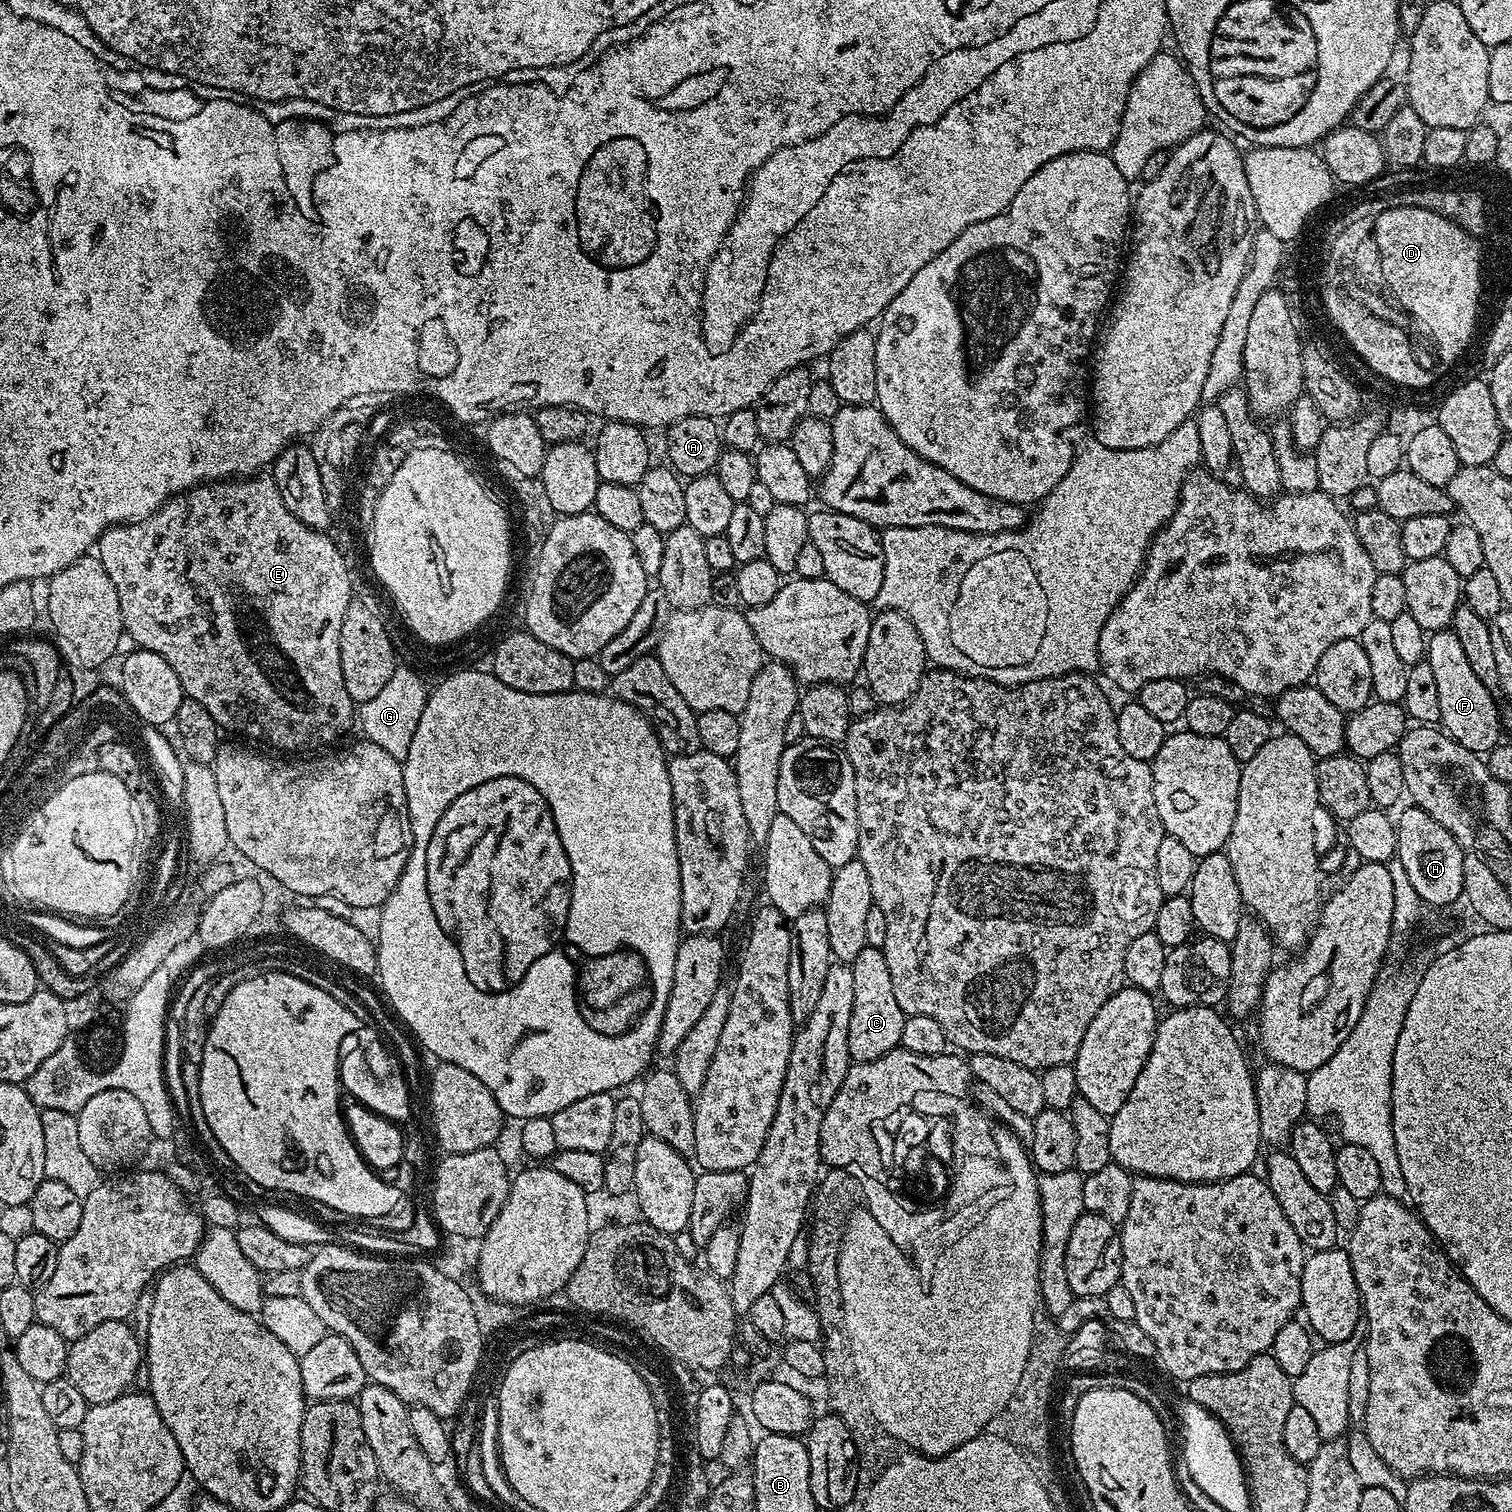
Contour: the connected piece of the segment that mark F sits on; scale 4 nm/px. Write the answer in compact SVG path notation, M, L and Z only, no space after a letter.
M1453 630L1431 633L1427 637L1428 650L1426 662L1434 670L1434 679L1438 686L1438 703L1442 705L1440 724L1443 731L1454 742L1466 746L1466 750L1477 754L1487 754L1501 743L1500 712L1496 709L1493 689L1487 688L1478 680L1471 668L1458 634Z

